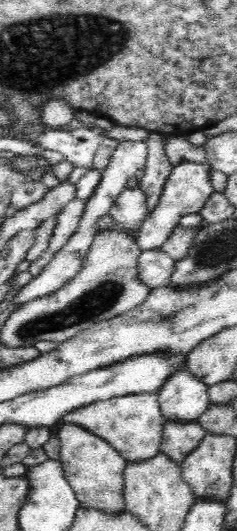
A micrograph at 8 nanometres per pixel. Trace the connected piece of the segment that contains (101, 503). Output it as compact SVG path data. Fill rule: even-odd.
M63 424L58 431L60 446L60 462L65 478L73 487L80 506L96 508L107 514L115 514L126 510L124 499L124 470L127 461L111 446L96 434L76 424Z

